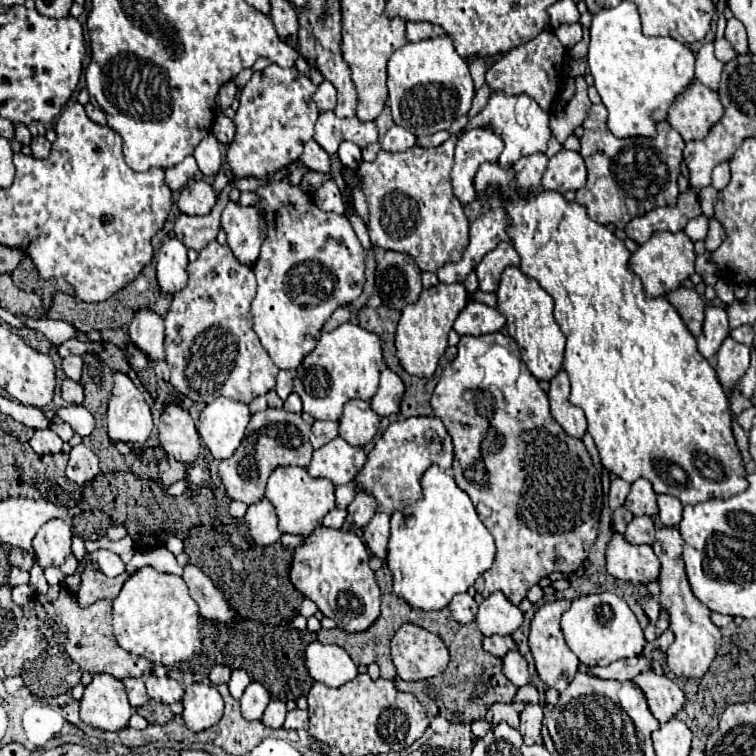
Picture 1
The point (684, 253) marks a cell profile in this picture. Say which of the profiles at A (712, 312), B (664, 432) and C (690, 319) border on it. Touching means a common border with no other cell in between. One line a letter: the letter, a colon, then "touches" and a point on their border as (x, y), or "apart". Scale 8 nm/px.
A: apart
B: touches (641, 280)
C: touches (674, 288)

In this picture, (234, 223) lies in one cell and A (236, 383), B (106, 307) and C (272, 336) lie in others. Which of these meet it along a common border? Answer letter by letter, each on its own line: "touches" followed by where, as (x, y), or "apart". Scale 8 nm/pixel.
A: touches (237, 257)
B: apart
C: touches (264, 232)

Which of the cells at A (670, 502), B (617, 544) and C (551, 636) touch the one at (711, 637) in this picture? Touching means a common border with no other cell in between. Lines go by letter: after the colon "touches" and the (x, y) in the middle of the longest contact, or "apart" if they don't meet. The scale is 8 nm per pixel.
A: touches (668, 526)
B: touches (659, 561)
C: apart

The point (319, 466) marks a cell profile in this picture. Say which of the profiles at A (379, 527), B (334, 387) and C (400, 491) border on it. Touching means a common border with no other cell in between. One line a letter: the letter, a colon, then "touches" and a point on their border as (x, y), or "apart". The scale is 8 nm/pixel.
A: apart
B: apart
C: touches (361, 467)

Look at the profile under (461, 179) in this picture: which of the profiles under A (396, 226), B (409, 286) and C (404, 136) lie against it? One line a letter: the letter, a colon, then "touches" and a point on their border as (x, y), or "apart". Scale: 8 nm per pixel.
A: touches (451, 181)
B: apart
C: apart

